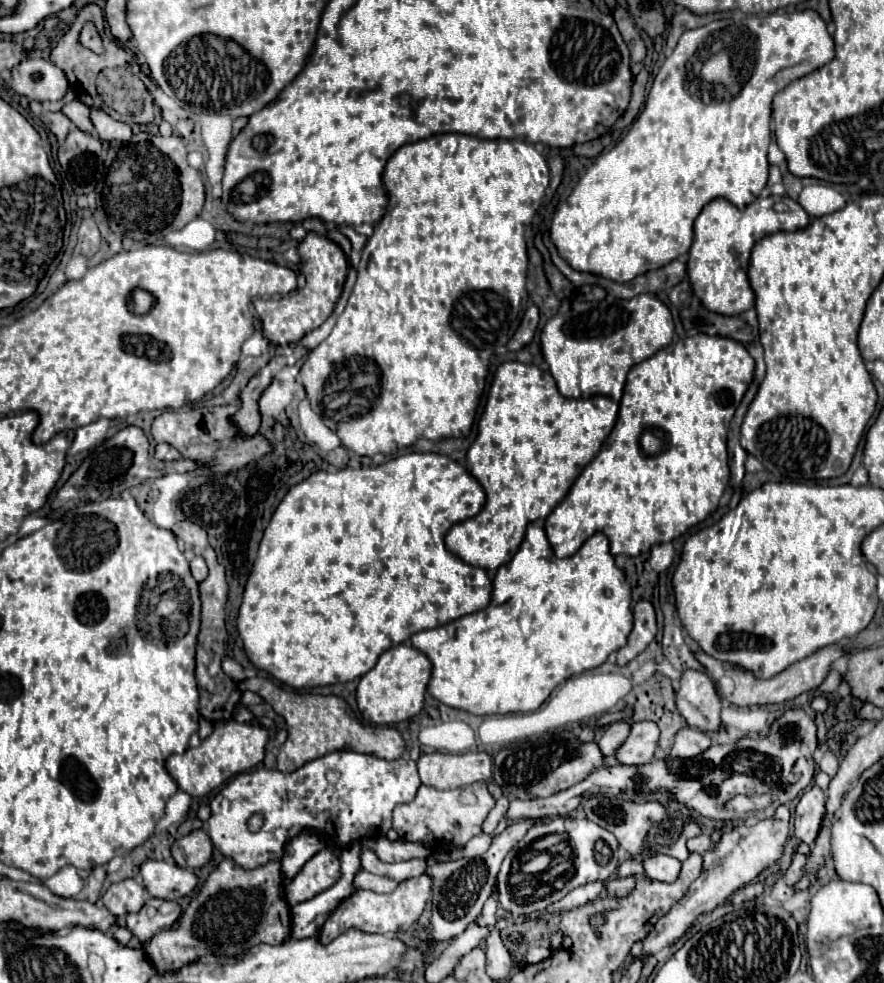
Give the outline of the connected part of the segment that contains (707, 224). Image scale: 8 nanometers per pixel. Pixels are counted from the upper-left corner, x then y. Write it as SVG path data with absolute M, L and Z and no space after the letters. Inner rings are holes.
M774 195L758 197L740 211L726 199L714 199L702 209L698 219L694 221L694 243L690 247L690 257L686 265L694 295L704 303L708 311L720 315L738 315L752 309L754 291L748 279L748 259L754 243L768 233L776 233L778 229L794 231L810 225L808 213L800 205L796 205L796 201L788 199L790 211L776 211L776 201L778 199Z

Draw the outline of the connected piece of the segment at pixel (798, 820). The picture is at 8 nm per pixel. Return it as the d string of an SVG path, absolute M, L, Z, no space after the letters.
M812 785L804 791L804 795L796 805L794 837L804 841L806 845L812 845L822 829L824 815L826 815L826 797L820 791L820 787Z

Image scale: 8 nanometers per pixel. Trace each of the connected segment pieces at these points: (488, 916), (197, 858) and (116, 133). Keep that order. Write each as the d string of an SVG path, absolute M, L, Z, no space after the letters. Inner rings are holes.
M490 897L486 901L486 905L484 905L482 913L480 913L480 919L476 923L478 925L492 925L492 923L496 923L496 899Z
M204 829L192 831L186 837L178 837L172 845L174 861L184 869L198 869L212 857L212 841Z
M92 109L92 123L102 141L130 141L132 137L132 127L122 121L114 121L108 113L100 109Z

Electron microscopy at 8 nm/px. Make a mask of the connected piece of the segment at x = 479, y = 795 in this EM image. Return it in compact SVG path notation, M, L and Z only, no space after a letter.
M486 781L448 791L422 785L410 803L400 803L394 809L394 831L402 841L418 841L434 853L450 853L462 849L472 837L482 833L482 823L494 803Z

